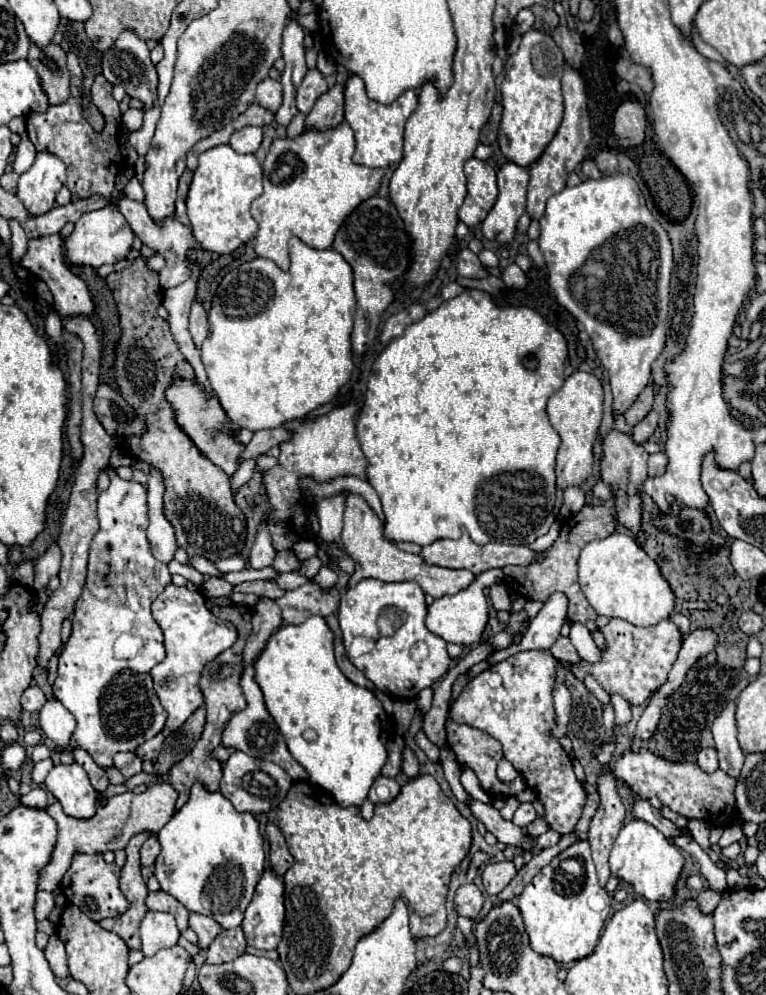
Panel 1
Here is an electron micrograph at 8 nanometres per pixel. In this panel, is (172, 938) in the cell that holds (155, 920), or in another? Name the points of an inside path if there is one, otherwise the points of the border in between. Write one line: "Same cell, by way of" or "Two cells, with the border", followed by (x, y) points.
Same cell, by way of (164, 926)

